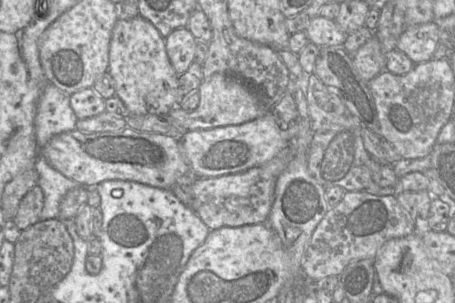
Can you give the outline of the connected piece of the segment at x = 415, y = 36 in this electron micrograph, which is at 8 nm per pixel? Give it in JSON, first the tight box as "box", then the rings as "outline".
{"box":[396,21,439,64],"outline":[[[437,21],[406,26],[398,39],[396,49],[404,52],[414,64],[433,59],[439,43]]]}

